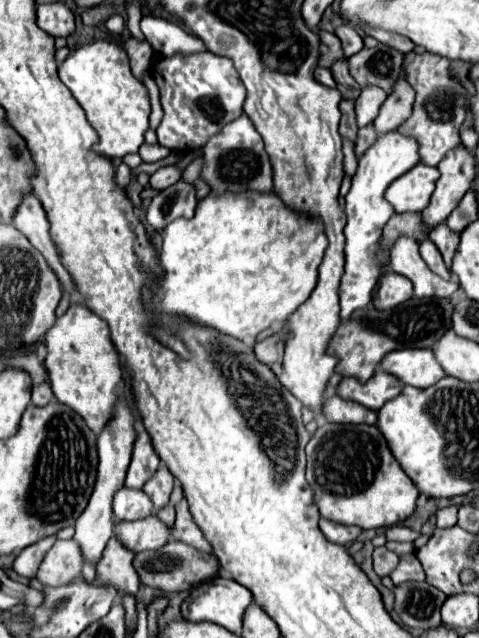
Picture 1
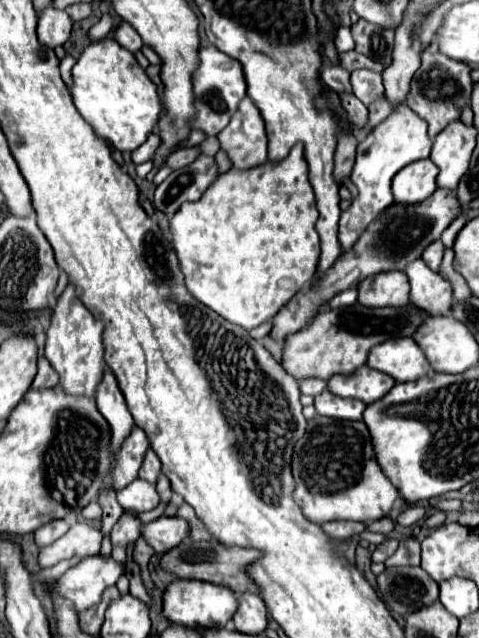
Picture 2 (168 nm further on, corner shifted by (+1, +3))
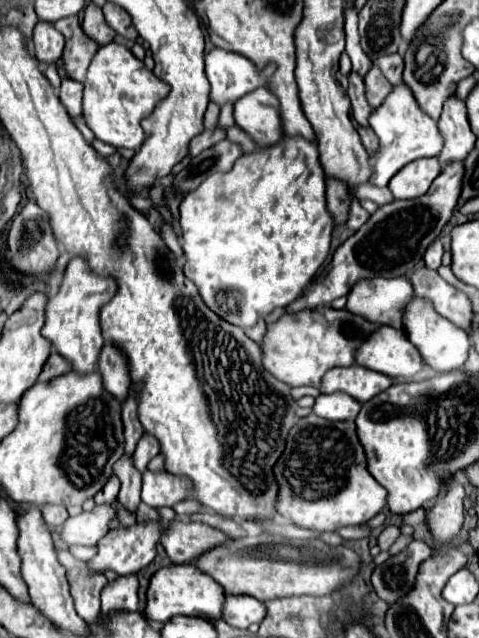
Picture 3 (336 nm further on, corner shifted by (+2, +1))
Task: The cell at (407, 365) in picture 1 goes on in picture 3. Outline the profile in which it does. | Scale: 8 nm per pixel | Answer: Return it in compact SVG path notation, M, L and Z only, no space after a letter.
M388 325L366 339L366 345L356 351L356 363L392 379L412 377L424 367L418 349L406 339L406 333Z

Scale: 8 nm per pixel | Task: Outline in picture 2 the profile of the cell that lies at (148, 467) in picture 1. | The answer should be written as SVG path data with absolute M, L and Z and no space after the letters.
M137 425L131 429L127 441L115 453L115 491L127 487L131 481L137 479L137 471L143 463L143 455L149 447L147 435Z

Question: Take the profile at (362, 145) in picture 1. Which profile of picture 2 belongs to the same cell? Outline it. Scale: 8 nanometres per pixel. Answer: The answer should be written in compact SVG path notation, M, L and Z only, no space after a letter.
M381 95L379 101L373 101L369 105L369 129L373 129L375 125L379 125L389 113L391 113L391 105L387 105L387 99Z

